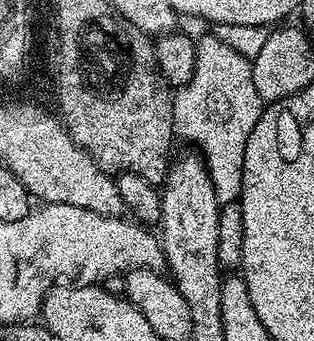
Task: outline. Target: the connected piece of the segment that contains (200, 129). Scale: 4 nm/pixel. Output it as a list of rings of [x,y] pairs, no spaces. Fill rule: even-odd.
[[[198,37],[196,67],[187,85],[177,86],[172,93],[174,132],[179,138],[191,141],[206,163],[219,206],[238,201],[242,196],[244,179],[244,147],[252,127],[260,119],[263,99],[253,82],[251,58],[245,57],[218,37]]]

